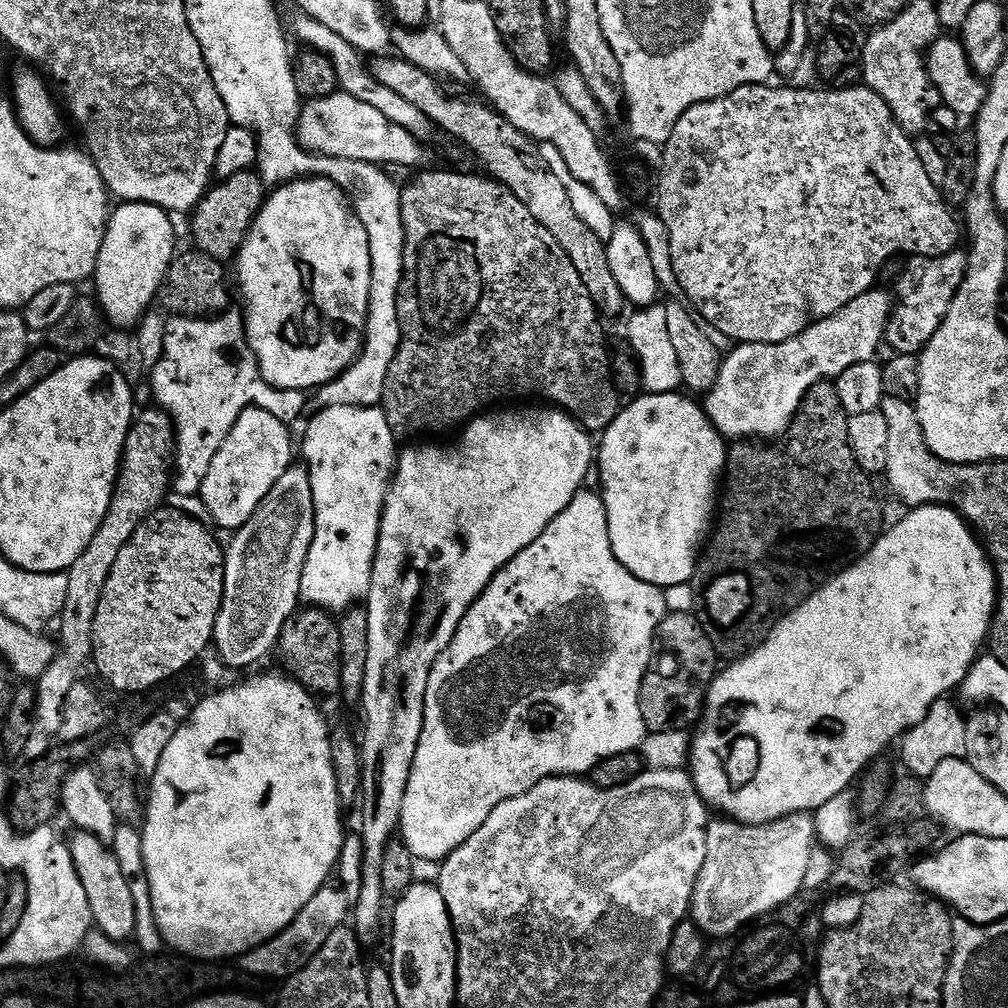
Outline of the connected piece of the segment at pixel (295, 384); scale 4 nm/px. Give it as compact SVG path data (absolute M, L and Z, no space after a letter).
M300 178L290 184L275 189L276 192L264 201L264 208L256 216L248 239L240 248L238 265L240 264L240 292L244 295L244 304L248 312L244 316L244 326L248 329L248 341L260 364L262 378L270 386L281 388L284 392L302 392L315 390L332 380L340 379L340 375L362 355L364 350L364 327L368 325L368 307L370 306L370 286L372 285L372 259L370 258L370 238L366 234L366 226L358 218L349 193L339 188L332 180L319 178Z

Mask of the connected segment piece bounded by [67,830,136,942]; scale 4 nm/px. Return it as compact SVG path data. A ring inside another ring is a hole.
M77 831L73 840L67 841L70 854L73 856L74 870L86 890L90 912L93 914L93 925L106 938L117 942L131 941L136 934L134 897L130 894L129 883L118 864L113 849L97 836L86 831Z

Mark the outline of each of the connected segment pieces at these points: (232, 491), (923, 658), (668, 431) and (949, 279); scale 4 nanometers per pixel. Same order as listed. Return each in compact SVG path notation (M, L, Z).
M261 408L246 409L234 422L229 437L210 463L199 493L209 508L213 525L238 530L256 513L266 494L274 490L278 478L293 467L292 436L288 432L291 432L289 425Z
M924 504L920 508L913 508L907 513L909 516L904 516L892 529L889 527L887 531L881 535L877 540L876 545L870 549L862 559L856 561L852 567L847 568L845 572L840 573L839 576L829 580L828 583L823 584L820 589L813 594L813 596L806 602L799 604L794 611L789 612L788 615L783 616L779 622L774 626L774 630L764 639L761 644L746 656L741 656L728 669L721 671L715 677L715 680L708 688L707 699L703 709L703 717L700 720L698 727L695 729L692 736L692 750L690 753L690 775L692 781L696 784L696 792L704 799L705 804L709 809L716 810L721 808L725 817L731 818L737 824L745 826L767 826L776 823L777 820L785 820L788 816L795 816L797 814L812 814L817 808L826 806L826 802L830 802L830 798L834 798L838 794L849 791L853 787L852 783L856 780L856 775L871 762L875 756L880 756L888 747L895 745L897 741L903 737L905 732L911 730L914 726L918 726L918 722L922 722L922 718L926 718L926 714L934 706L936 700L943 700L949 694L955 693L960 685L964 683L966 674L971 670L972 665L976 663L978 657L981 655L982 649L985 647L986 641L989 639L992 631L992 616L996 613L996 602L998 599L998 589L996 586L996 570L992 567L992 562L988 558L987 551L978 539L977 533L973 531L967 520L960 515L954 508L949 508L943 504Z
M679 391L667 392L666 394L641 394L631 402L625 403L620 409L620 413L614 418L614 422L607 430L602 433L601 442L598 444L598 472L600 468L600 484L606 514L608 515L608 529L610 530L610 542L618 562L630 570L642 582L652 584L654 587L665 590L676 587L679 584L687 584L695 577L696 566L702 555L702 549L709 539L710 533L714 528L714 517L718 512L718 493L722 488L722 477L726 472L728 462L728 448L726 441L720 432L710 421L708 415L704 413L703 407L691 400L693 397L680 396Z
M957 250L945 256L913 256L907 263L900 281L894 287L894 307L884 338L887 347L893 348L893 353L916 356L927 348L938 326L942 326L950 310L950 302L954 302L954 294L958 294L964 281L968 257Z

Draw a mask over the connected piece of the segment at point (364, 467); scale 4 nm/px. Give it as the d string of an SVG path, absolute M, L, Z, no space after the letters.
M330 406L311 418L313 420L304 432L303 463L310 466L316 507L316 534L304 567L300 598L305 605L323 608L329 614L343 614L357 602L367 601L372 588L372 564L376 561L378 550L380 516L384 513L388 485L396 470L398 436L392 431L380 406Z

